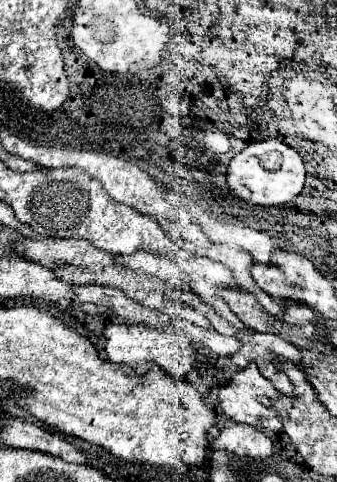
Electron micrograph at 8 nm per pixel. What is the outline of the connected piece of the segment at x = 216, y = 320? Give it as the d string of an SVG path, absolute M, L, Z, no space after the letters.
M207 307L205 317L211 321L211 325L213 325L213 327L215 327L221 335L229 335L229 337L235 337L235 339L239 339L239 341L241 341L241 349L239 349L239 351L231 357L235 365L245 367L245 365L249 365L251 361L255 361L255 363L259 365L261 373L263 373L267 379L271 379L271 381L273 381L273 385L275 385L275 387L277 387L283 395L295 395L295 391L293 391L293 383L289 383L289 377L287 377L285 373L281 373L281 369L279 369L277 365L273 365L271 361L277 357L279 361L291 361L291 363L295 363L295 365L299 365L299 367L301 367L301 349L297 349L295 345L291 345L291 343L283 341L283 339L281 339L281 337L277 337L277 335L239 331L239 329L235 329L235 327L233 327L227 319L223 319L219 313L215 313L211 307Z

